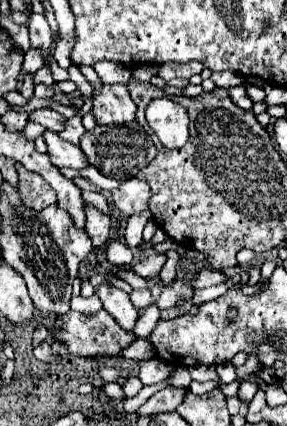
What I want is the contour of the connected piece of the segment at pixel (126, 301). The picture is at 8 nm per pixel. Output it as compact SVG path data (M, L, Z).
M101 283L95 287L95 295L101 299L105 311L109 311L109 315L113 315L113 319L127 331L133 331L139 313L133 307L129 295L121 289L117 289L111 283Z

